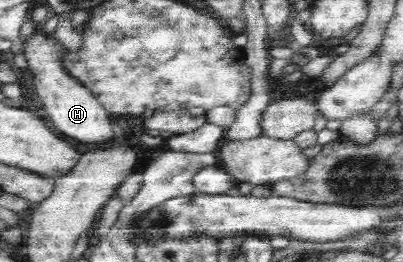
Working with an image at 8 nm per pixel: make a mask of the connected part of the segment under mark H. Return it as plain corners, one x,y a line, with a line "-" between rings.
36,34
25,41
25,57
28,66
27,71
33,75
33,86
36,86
36,96
34,97
38,105
44,108
50,117
50,130
54,133
60,131
60,135
82,143
82,145
108,145
116,137
112,128
113,117
102,107
102,104
92,95
88,89
77,83
76,80
68,77
60,69
60,62
57,55
63,46
56,42
52,36
45,37

